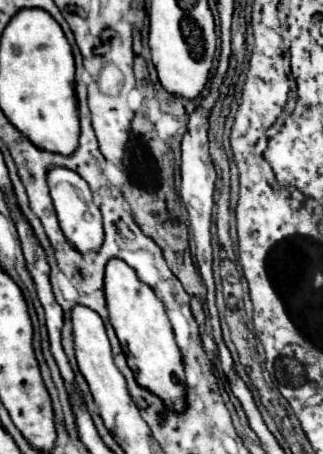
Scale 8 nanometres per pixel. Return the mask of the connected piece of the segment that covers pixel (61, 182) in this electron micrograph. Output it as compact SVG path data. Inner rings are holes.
M52 167L52 169L48 169L46 181L48 181L50 197L54 201L54 207L56 207L56 213L58 213L58 221L60 221L60 227L62 227L66 239L80 253L98 251L100 243L104 241L102 215L100 215L100 209L92 203L92 191L90 191L88 183L76 171L72 171L68 167Z

